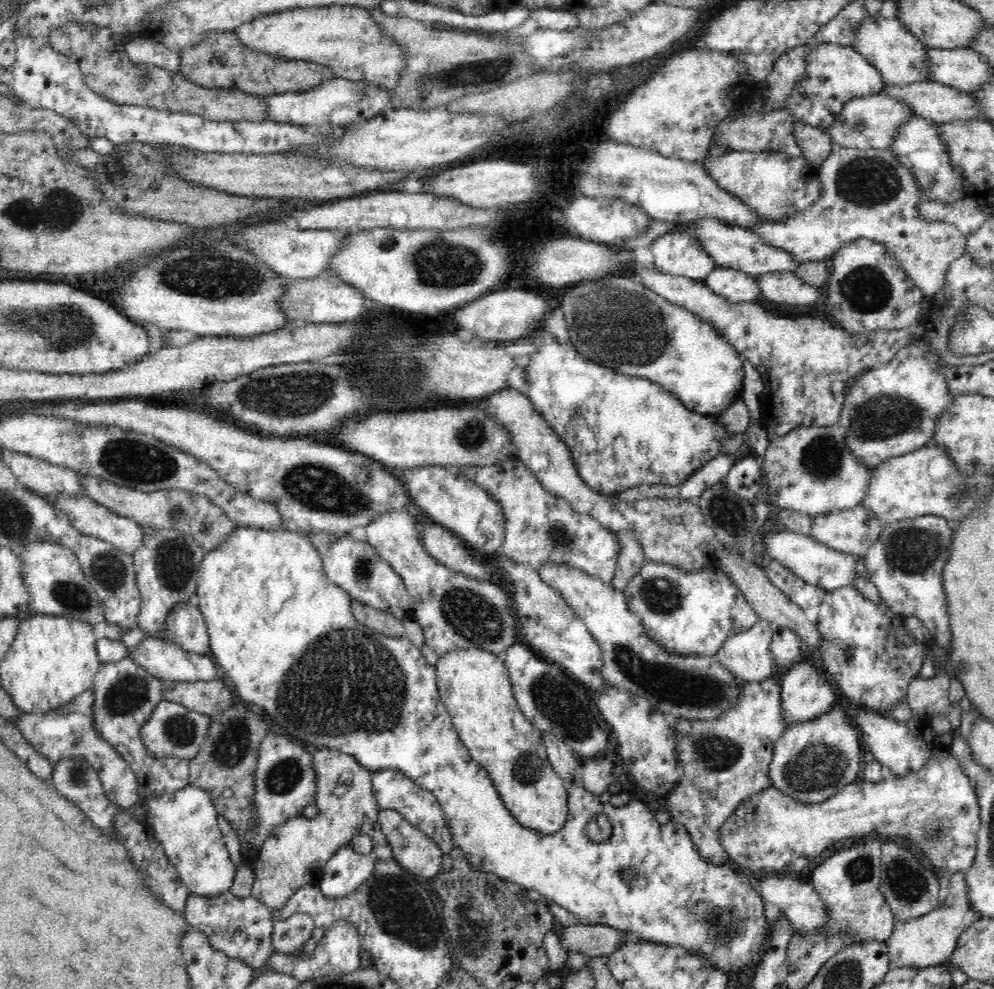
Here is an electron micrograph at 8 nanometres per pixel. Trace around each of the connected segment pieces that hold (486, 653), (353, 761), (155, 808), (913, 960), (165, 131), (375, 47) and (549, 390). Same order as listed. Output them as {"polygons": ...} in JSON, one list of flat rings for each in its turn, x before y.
{"polygons":[[[479,646,456,647,439,656,435,664,435,673,439,697,451,714,460,740,470,749,472,758,488,772,499,798,510,815,521,826,544,836,562,831,567,824,571,807,567,786,563,777,552,768,540,730,527,719,523,708,520,708,504,662,498,659,494,651]],[[321,746,314,752,316,771,318,771,317,807,320,815,284,820,272,826,263,838,260,863,256,868,252,896,264,903,272,915,280,915,294,898,296,892,306,884,320,882,328,860,342,845,351,843,357,832,374,837,373,858,394,861,394,850,379,824,380,808,376,803,371,784,372,771,356,759,352,753]],[[188,785,176,793,148,798,143,806,147,810,145,823,152,827,153,839,176,869,190,895,218,897,230,890,237,867,218,826,216,804,204,790]],[[965,873,938,876,940,896,938,907,928,915,898,921,894,931,887,940,889,950,889,968,907,968,912,971,923,971,926,968,941,965,951,957,959,934,962,934,976,918,969,907,965,893]],[[47,36,40,39,20,38,14,40,17,46,17,60,13,66,13,82,11,88,14,90,16,99,26,107,37,109,48,109,56,111,60,116,71,120,83,133,89,137,106,137,115,145,140,141,143,143,165,144,173,143,179,146,198,149,204,152,221,153,278,153,280,149,286,149,292,145,309,143,312,140,320,139,320,136,331,135,332,132,340,132,342,126,331,124,323,128,304,128,292,124,280,124,268,119,253,121,242,120,214,120,206,119,199,114,164,111,159,108,152,108,141,104,118,104,96,94,84,80,82,69,70,57,52,50,47,46]],[[329,4,318,7,294,7,261,13,252,20,242,23,232,32,236,40,244,47,268,56,286,61,302,60,328,67,337,78,360,81,386,89,395,87,400,69,404,66,399,60,401,51,381,37,375,24,369,19,364,9,356,4]],[[537,322,526,333,533,351,524,366,526,396,540,418,569,450,578,476,592,489,603,495,628,490,642,484,678,484,702,464,718,456,720,442,730,433,713,424,706,415,688,410,675,396,645,379,625,376,584,358,576,348,558,340,558,336]]]}

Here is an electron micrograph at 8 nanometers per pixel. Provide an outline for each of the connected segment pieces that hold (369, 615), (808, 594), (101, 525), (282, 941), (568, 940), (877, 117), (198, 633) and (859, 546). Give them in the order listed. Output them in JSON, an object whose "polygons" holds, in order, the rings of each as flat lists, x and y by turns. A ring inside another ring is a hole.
{"polygons":[[[353,599,352,610,356,619,367,626,367,630,378,631,386,636,397,637,404,635,404,627,401,619,392,613,362,604]],[[772,560,764,561,763,567,771,582,802,610,812,606,820,607,824,602,827,594,825,588,801,580,788,572,780,563,774,563]],[[26,487,24,489,29,495,37,496,44,502,47,502,56,513,56,516,66,519,77,534,89,536,93,539,96,538,102,542,111,544,114,548,128,553,130,556,133,556,134,551,141,543,141,536,143,535,141,531,142,527,135,520,120,516,112,512,109,508,90,500,83,494,68,496,56,493,52,496,49,493,38,492,36,489]],[[305,913,276,921,272,934,274,948,278,953,298,955,311,942,315,931,315,921]],[[605,925,568,926,560,932,560,946,570,954,582,954,589,959,611,955,621,943,621,936,615,929]],[[880,92,853,98,844,104,842,111,835,116,824,131,828,135,832,150,836,148,886,149,893,136,893,129,910,116,911,112,904,105,896,103,892,98]],[[195,598,173,604,154,637,193,653,206,655,212,650,208,623]],[[861,505,811,517,809,537,841,555,862,559,882,526]]]}

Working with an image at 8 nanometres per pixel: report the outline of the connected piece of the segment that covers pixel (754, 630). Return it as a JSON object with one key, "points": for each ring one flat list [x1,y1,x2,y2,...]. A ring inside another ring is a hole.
{"points":[[759,618,751,629,728,638,715,659,738,681,766,680,774,674,769,649,774,628]]}

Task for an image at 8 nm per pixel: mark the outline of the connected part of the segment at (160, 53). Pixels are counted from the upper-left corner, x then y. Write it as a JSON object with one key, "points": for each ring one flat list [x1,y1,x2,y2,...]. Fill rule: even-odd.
{"points":[[132,40,125,44,125,50,132,64,161,68,174,73,181,71,180,55,166,50,153,40]]}

